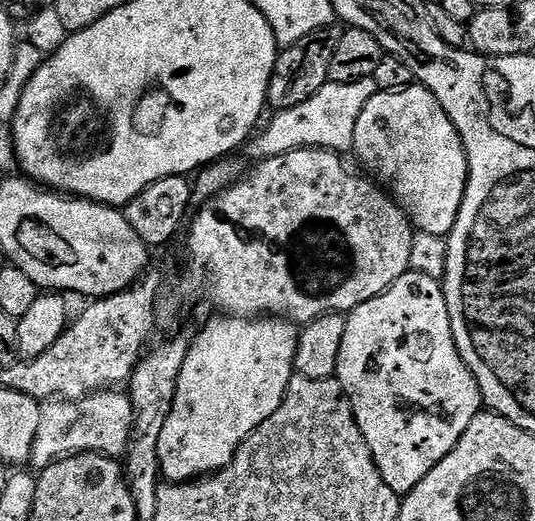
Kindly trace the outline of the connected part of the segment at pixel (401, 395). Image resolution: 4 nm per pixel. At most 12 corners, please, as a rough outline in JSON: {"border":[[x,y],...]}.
{"border":[[442,282],[345,317],[336,380],[411,492],[483,409]]}

